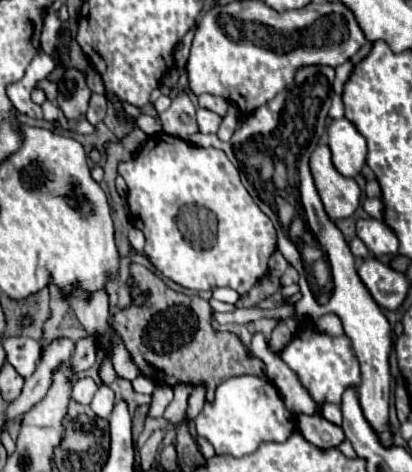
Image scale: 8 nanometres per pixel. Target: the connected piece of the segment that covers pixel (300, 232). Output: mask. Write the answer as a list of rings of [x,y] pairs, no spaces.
[[[327,66],[301,68],[295,74],[295,92],[283,90],[271,102],[257,108],[243,126],[231,136],[229,142],[201,132],[191,134],[187,140],[195,146],[221,148],[229,160],[239,168],[243,186],[253,196],[255,204],[271,218],[277,230],[277,246],[287,262],[299,272],[301,300],[295,302],[297,318],[315,322],[323,312],[333,312],[341,318],[345,336],[351,340],[353,350],[361,362],[359,404],[365,420],[377,432],[379,442],[393,446],[389,428],[389,354],[391,354],[391,326],[379,304],[373,300],[355,270],[355,258],[341,230],[329,220],[323,210],[321,198],[309,172],[309,156],[325,132],[327,112],[333,98],[335,70]]]

